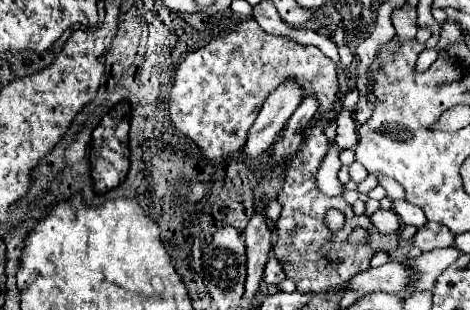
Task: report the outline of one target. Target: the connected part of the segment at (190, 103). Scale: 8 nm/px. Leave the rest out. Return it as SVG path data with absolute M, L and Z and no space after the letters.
M254 19L230 21L216 39L202 49L186 53L184 61L176 67L168 103L172 125L192 139L208 161L218 163L242 149L264 99L284 81L304 85L304 97L318 101L322 117L332 113L340 101L336 69L318 47L268 35Z

